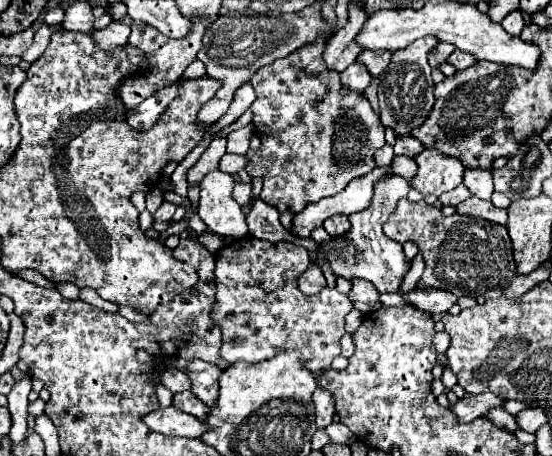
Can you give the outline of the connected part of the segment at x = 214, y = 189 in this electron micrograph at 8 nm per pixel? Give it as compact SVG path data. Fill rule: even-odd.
M213 170L209 172L209 178L201 180L199 188L201 200L197 214L211 232L231 236L235 240L249 236L243 208L231 196L235 188L235 178L231 174Z

